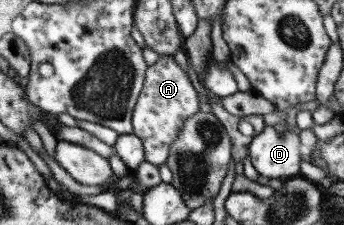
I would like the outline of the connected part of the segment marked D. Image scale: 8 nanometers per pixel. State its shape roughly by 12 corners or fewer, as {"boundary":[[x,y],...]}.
{"boundary":[[264,124],[247,156],[258,174],[289,179],[306,150],[298,134]]}

